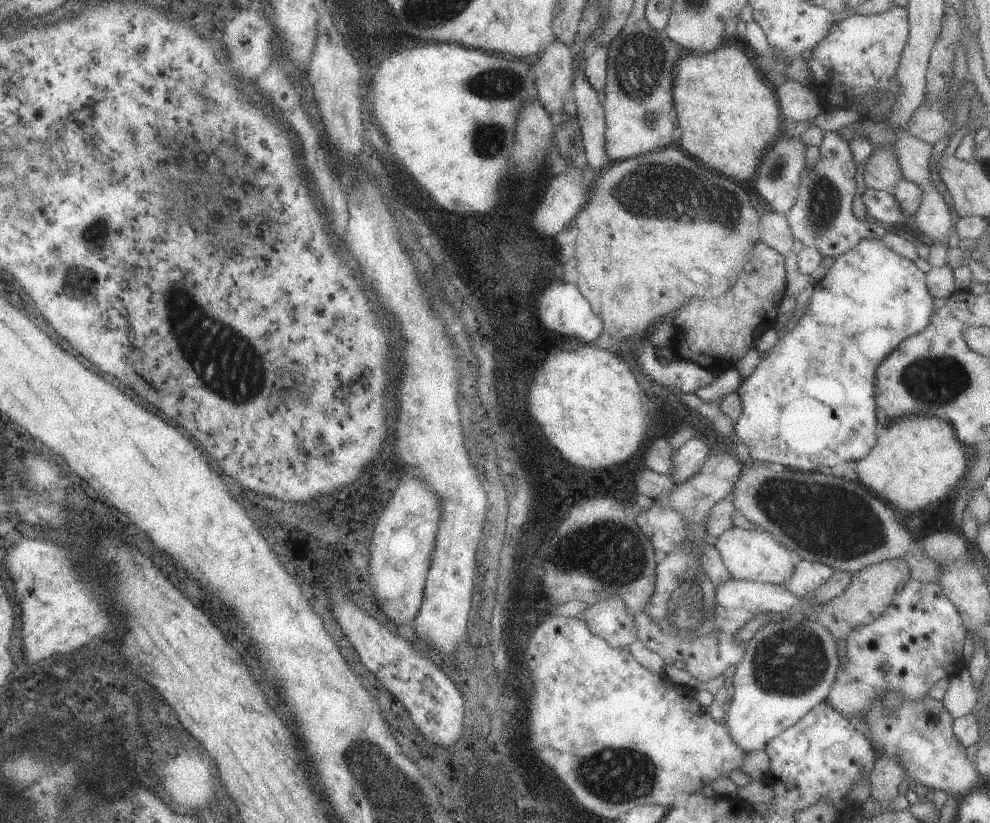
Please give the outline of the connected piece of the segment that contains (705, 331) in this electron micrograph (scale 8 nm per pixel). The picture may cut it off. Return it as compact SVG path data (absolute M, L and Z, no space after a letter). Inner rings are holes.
M760 241L756 243L750 252L750 258L746 260L746 264L740 272L740 276L724 294L712 300L693 298L688 303L682 304L670 316L669 321L674 332L668 346L675 359L693 362L715 374L721 374L725 369L734 367L736 362L755 346L755 341L759 336L762 336L770 328L779 327L779 305L785 296L786 278L785 256L778 254L773 248L768 248Z

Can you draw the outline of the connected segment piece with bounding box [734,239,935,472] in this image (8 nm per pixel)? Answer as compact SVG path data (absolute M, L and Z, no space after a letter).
M864 239L850 250L837 256L832 267L822 280L814 283L814 292L808 303L808 310L804 316L800 316L794 328L788 333L780 334L776 345L768 350L766 358L761 360L754 372L746 377L738 386L738 396L740 396L742 412L737 423L734 425L734 432L742 444L746 444L751 459L754 461L763 461L766 464L776 462L783 466L790 467L798 471L817 472L820 466L837 466L850 462L856 462L864 458L874 445L880 435L880 427L876 420L876 399L874 392L874 372L880 366L890 352L910 336L922 332L927 324L930 324L930 316L934 314L935 297L928 292L926 286L926 273L923 272L913 261L892 251L884 244L881 239Z

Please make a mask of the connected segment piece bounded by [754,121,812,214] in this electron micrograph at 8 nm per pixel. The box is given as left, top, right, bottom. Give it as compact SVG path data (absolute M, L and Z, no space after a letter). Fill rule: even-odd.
M798 121L796 128L790 129L789 137L781 137L780 135L777 138L777 142L774 142L770 150L766 152L766 156L762 158L762 164L758 166L758 172L754 174L756 192L778 214L786 214L794 206L794 202L798 198L800 176L802 176L802 173L810 171L806 162L807 146L800 140L800 136L811 126L812 123Z

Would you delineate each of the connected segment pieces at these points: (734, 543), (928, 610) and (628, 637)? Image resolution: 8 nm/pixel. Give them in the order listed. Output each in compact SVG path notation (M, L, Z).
M734 525L716 538L712 553L721 555L732 579L774 585L785 585L801 560L797 552L782 546L768 531L746 530Z
M908 579L894 594L888 608L870 624L858 624L846 634L846 660L839 668L835 681L825 700L837 713L846 718L860 718L858 712L870 708L874 700L896 692L903 700L920 700L928 694L932 684L942 678L956 675L963 667L964 624L958 608L948 600L935 582Z
M619 597L600 599L584 608L576 618L584 620L589 631L603 638L610 646L628 648L638 642L634 617L628 614L626 605Z

